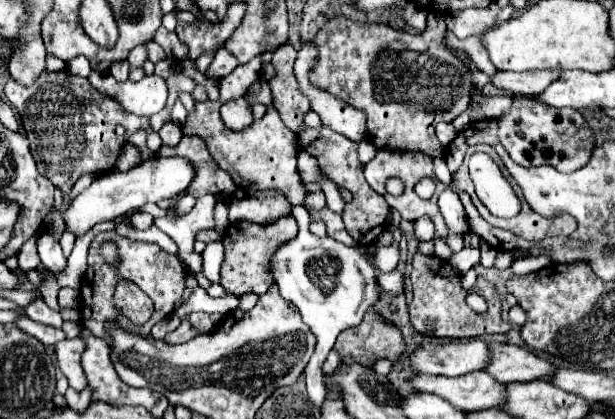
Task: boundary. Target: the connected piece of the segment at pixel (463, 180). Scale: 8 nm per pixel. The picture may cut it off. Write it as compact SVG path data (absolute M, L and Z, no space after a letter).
M462 163L462 167L452 175L452 187L454 191L464 189L464 185L468 183L468 163Z

